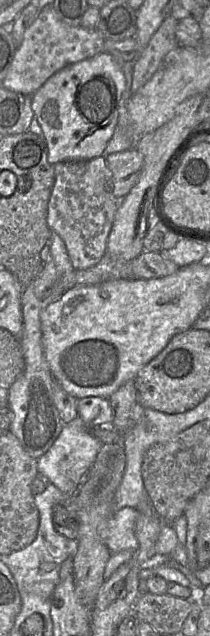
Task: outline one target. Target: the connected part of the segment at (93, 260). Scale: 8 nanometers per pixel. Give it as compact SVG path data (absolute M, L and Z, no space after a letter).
M104 156L53 165L55 182L48 203L47 223L66 245L75 270L95 266L107 251L108 237L119 202L113 195L112 173Z

